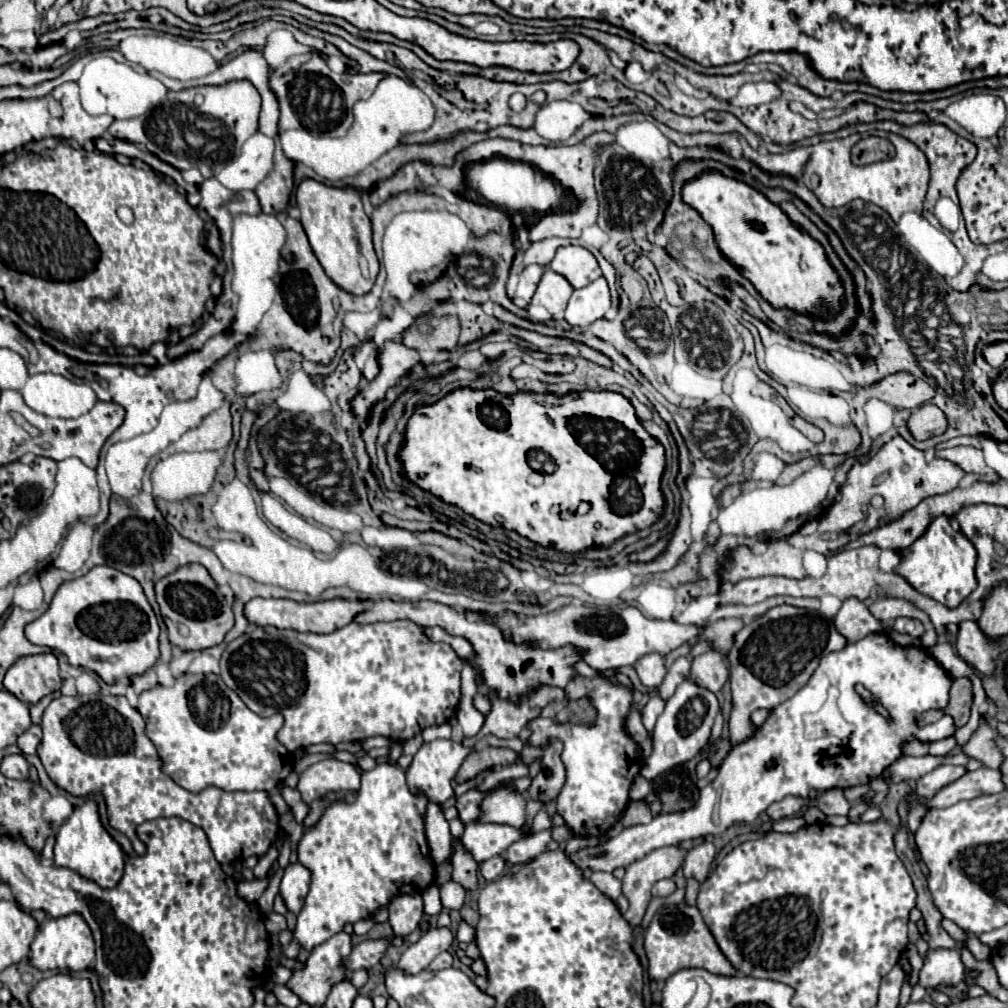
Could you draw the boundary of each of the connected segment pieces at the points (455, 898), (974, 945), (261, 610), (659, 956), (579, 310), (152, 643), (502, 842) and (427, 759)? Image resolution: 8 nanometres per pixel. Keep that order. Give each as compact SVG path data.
M452 881L447 882L440 888L440 896L442 896L442 906L444 908L454 908L460 910L464 906L466 890L458 883Z
M965 931L967 934L966 947L974 955L977 960L986 960L991 955L991 948L980 942L978 937L969 931Z
M252 598L244 604L244 616L254 626L274 626L274 628L292 628L298 632L316 632L316 634L330 634L354 620L358 612L366 608L360 600L322 600L322 602L294 602L286 598Z
M678 904L678 906L662 906L646 934L644 934L644 950L648 956L648 976L650 980L666 980L678 970L684 968L704 968L712 974L720 976L732 976L736 970L730 966L726 956L720 952L718 944L714 942L714 936L710 934L708 926L704 924L700 912L696 906Z
M600 276L592 284L574 290L566 308L566 322L572 326L588 326L594 320L604 318L608 308L610 308L610 290L606 278Z
M96 566L88 574L64 582L58 592L54 594L48 610L26 626L26 638L32 644L48 646L68 656L72 666L82 666L96 672L106 684L116 682L120 676L134 676L148 670L160 656L158 650L158 620L154 616L152 606L148 604L140 584L130 576L116 572L108 566Z
M468 824L462 836L464 848L474 856L476 862L504 854L510 844L522 838L524 828L500 826L500 824Z
M452 740L424 744L406 770L408 786L412 790L422 790L430 802L446 802L454 794L452 778L468 754L470 748Z

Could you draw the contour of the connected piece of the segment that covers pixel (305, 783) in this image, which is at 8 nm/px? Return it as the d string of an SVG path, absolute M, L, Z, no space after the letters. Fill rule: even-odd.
M328 758L312 764L300 774L300 782L298 782L298 790L304 802L312 802L314 798L332 790L346 792L358 788L360 788L360 772L356 770L356 766L348 762L340 762L336 758Z

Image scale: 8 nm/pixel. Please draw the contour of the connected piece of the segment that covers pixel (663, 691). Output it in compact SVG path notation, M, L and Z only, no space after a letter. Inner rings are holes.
M686 656L676 658L674 664L670 666L668 676L664 678L664 682L662 682L662 686L660 686L660 696L662 696L664 700L668 700L668 698L674 694L676 686L678 686L680 682L684 682L688 676L690 676L690 660L688 660Z

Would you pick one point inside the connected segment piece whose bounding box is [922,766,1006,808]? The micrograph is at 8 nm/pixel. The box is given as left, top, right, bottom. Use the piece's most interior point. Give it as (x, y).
(984, 780)

